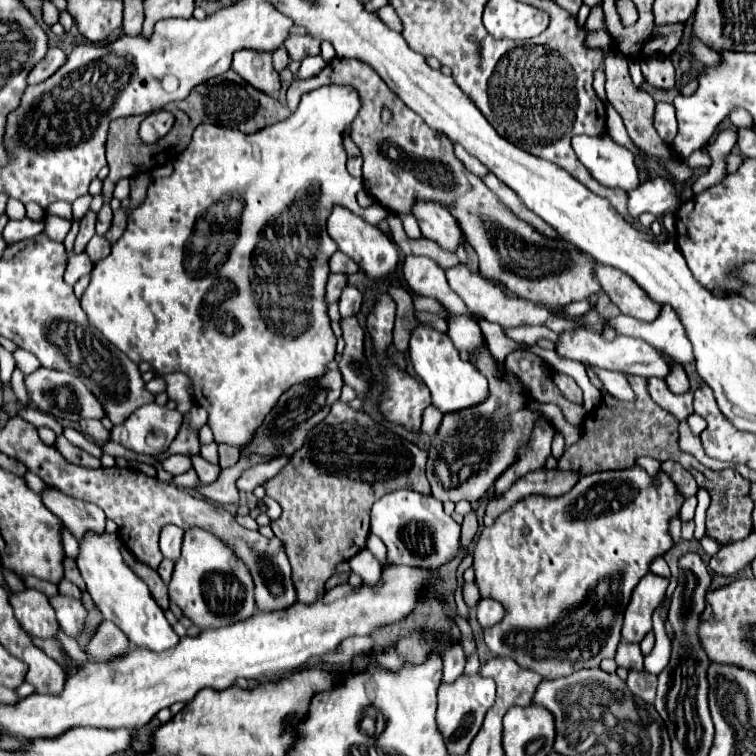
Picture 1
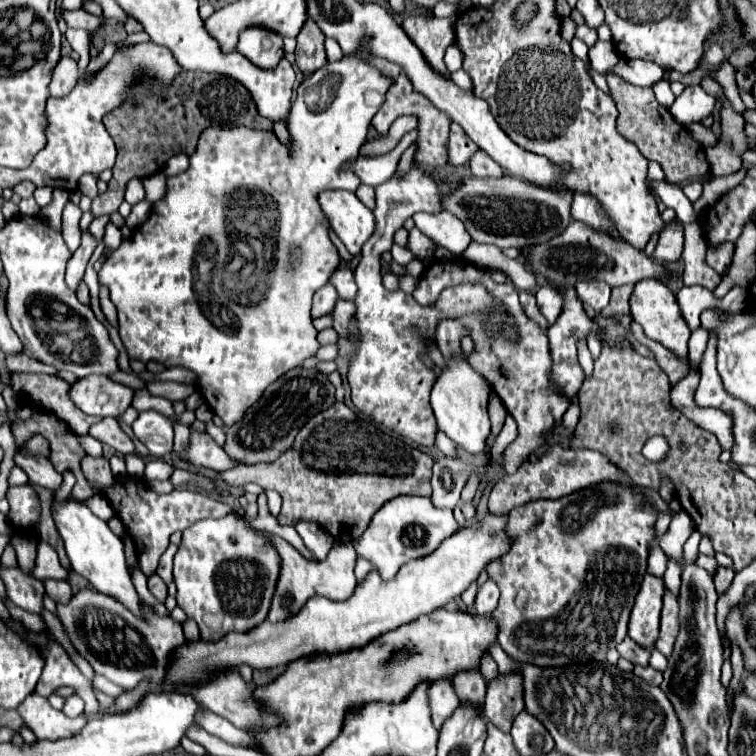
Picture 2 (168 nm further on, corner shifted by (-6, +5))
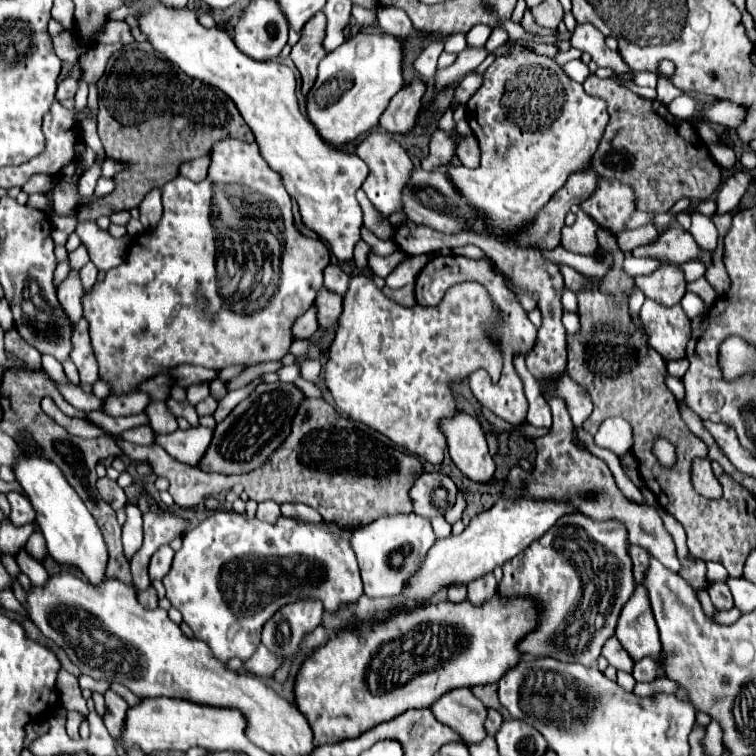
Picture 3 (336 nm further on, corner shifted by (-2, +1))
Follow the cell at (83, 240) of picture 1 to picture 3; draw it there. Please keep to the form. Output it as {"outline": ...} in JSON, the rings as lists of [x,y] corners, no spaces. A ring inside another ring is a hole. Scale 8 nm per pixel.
{"outline":[[[70,271],[68,279],[58,289],[58,301],[72,325],[76,325],[82,317],[82,305],[80,305],[82,295],[84,295],[84,287],[80,283],[80,277],[76,271]]]}

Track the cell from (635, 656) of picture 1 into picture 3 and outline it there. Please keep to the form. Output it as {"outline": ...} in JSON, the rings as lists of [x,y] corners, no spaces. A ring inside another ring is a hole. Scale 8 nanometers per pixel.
{"outline":[[[610,637],[610,639],[604,643],[602,655],[604,655],[604,657],[608,659],[608,663],[610,663],[612,667],[616,667],[618,671],[628,671],[628,673],[632,671],[634,661],[630,659],[630,655],[626,655],[624,647],[618,643],[616,637]]]}

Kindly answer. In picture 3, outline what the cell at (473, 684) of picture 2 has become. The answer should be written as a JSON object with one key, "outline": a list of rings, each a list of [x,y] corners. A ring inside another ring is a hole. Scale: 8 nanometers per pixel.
{"outline":[[[466,687],[444,693],[430,711],[440,723],[458,731],[466,743],[478,743],[486,737],[486,731],[482,731],[486,707]]]}

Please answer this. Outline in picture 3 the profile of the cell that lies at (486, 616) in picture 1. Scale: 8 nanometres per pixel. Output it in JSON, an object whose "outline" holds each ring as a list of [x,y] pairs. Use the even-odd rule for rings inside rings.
{"outline":[[[486,573],[484,577],[470,581],[466,587],[468,587],[468,597],[472,599],[472,603],[482,603],[482,599],[490,599],[490,595],[494,595],[498,583],[492,573]]]}

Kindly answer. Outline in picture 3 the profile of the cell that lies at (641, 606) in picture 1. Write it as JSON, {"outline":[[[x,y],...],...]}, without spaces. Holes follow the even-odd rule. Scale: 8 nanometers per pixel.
{"outline":[[[642,585],[634,589],[632,597],[622,607],[616,625],[616,637],[634,661],[658,655],[662,647],[658,639],[658,627],[650,611],[646,591],[642,591]]]}

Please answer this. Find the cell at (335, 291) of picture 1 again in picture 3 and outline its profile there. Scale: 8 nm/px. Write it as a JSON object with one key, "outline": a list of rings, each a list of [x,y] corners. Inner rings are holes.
{"outline":[[[314,307],[310,311],[306,311],[304,315],[300,315],[294,325],[292,325],[292,339],[308,339],[318,331],[318,323],[314,319]]]}

